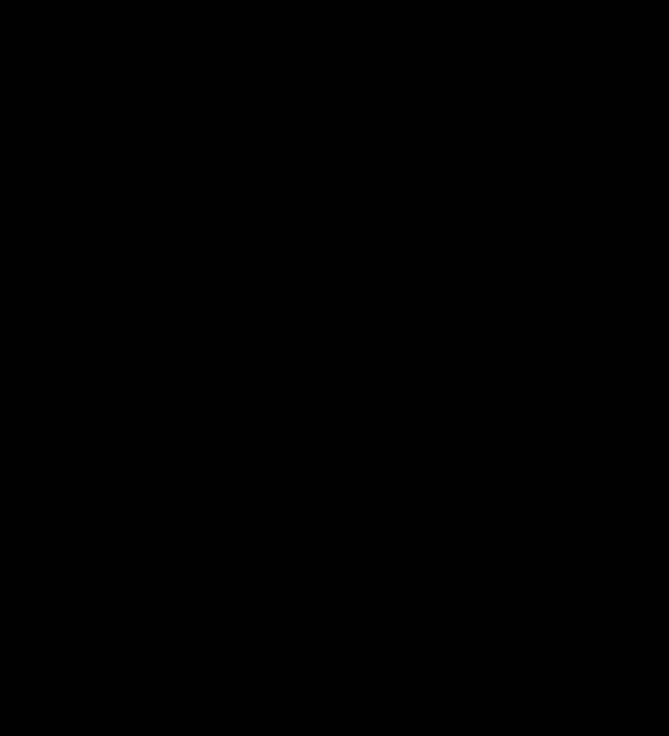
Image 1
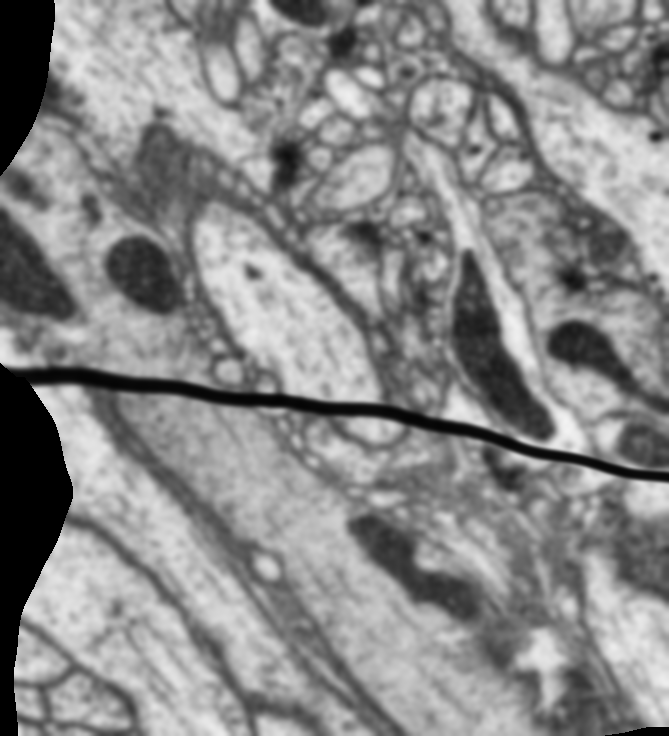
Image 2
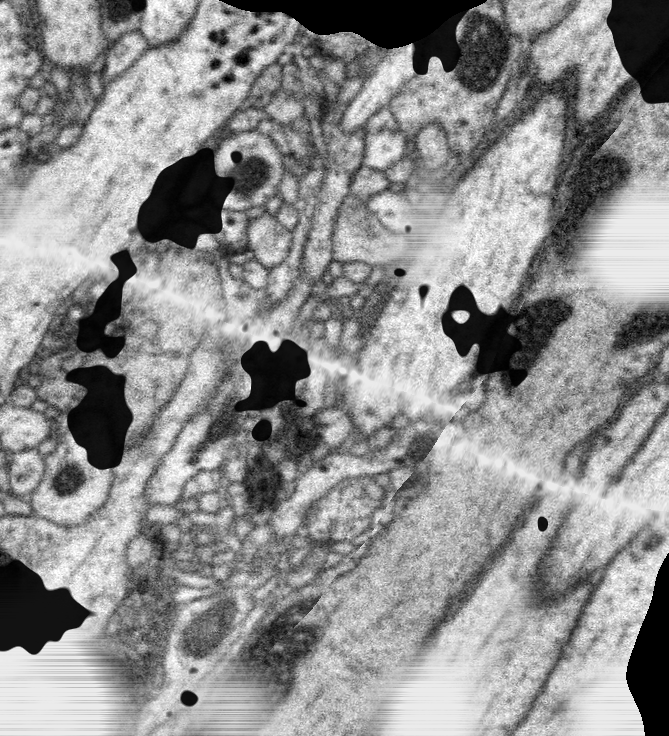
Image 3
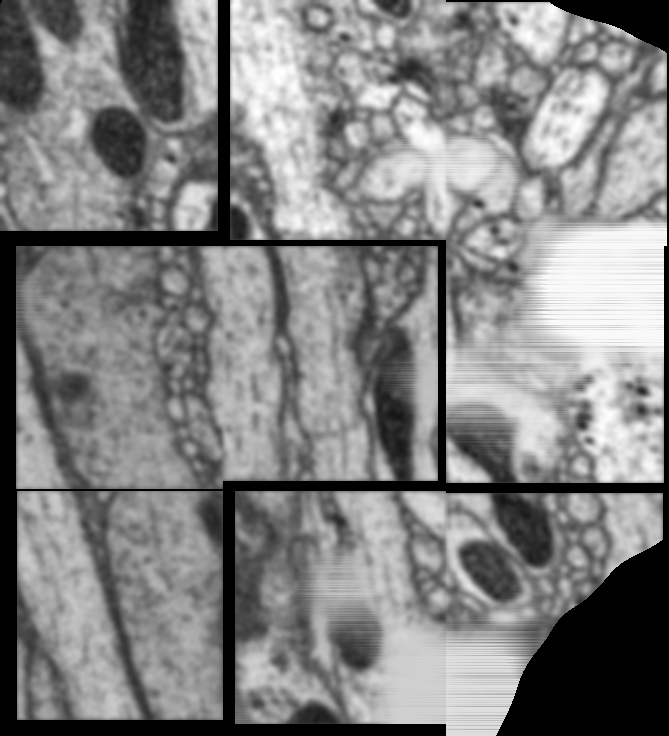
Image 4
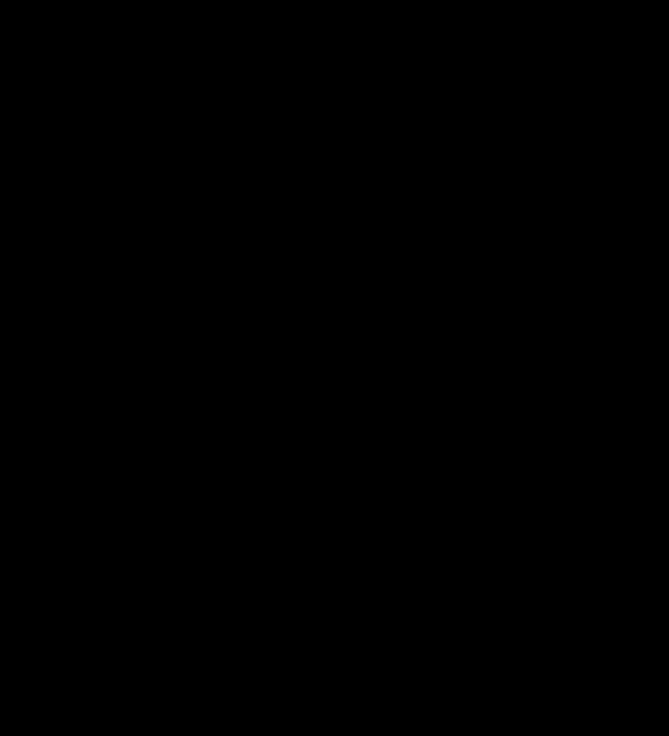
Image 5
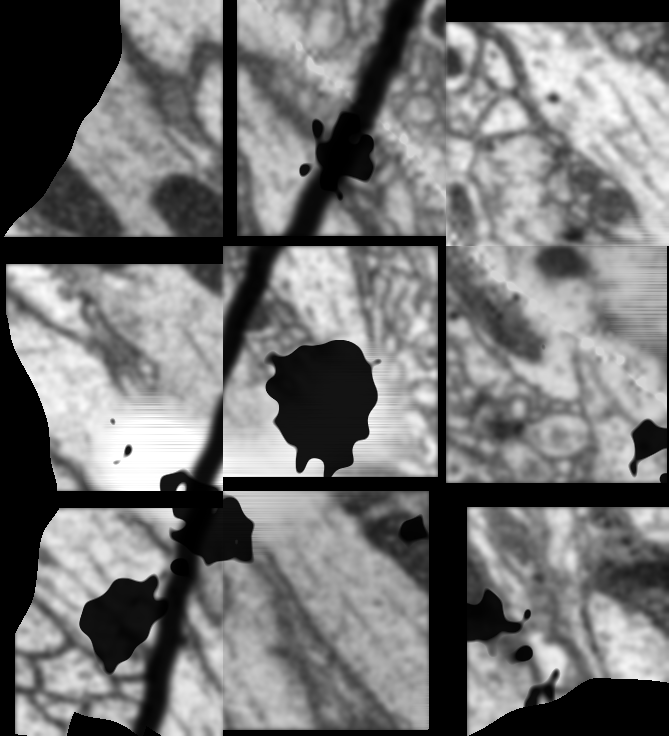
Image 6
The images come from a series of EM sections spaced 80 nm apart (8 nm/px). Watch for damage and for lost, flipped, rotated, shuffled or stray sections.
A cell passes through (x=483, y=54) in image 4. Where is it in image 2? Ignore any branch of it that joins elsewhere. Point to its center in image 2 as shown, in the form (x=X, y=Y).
(x=412, y=34)

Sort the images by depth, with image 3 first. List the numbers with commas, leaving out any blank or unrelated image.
3, 6, 2, 4

